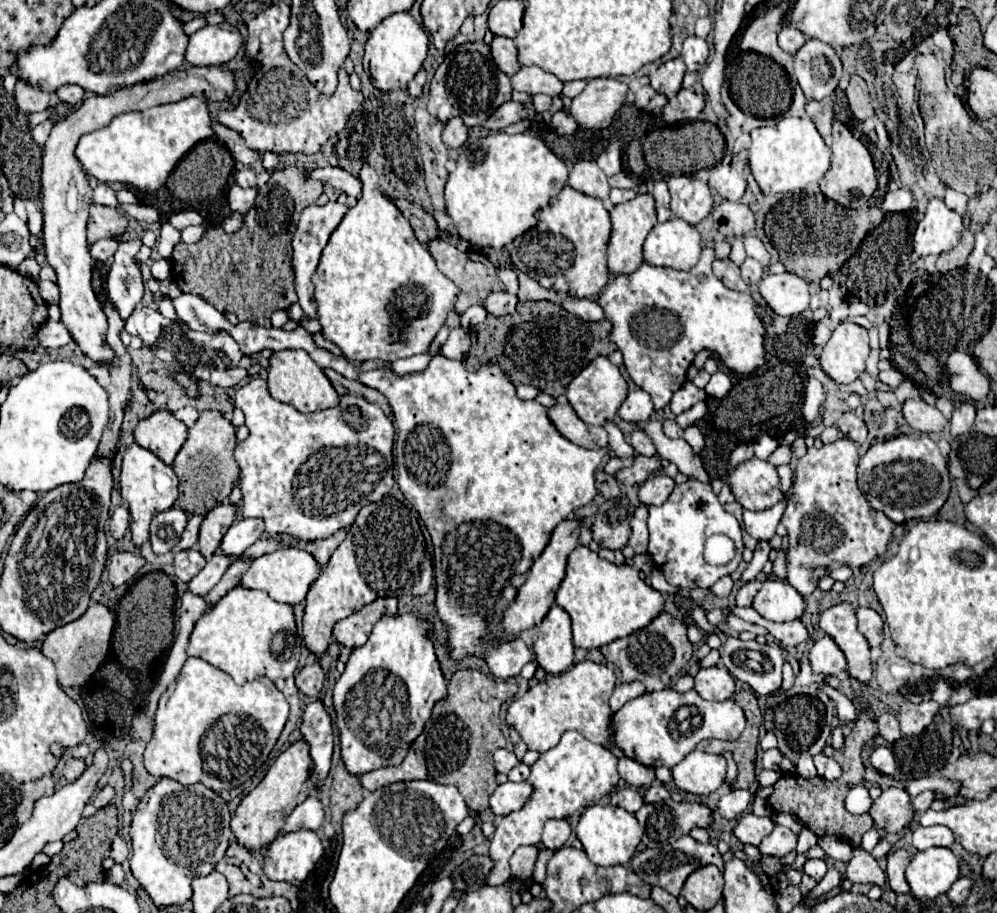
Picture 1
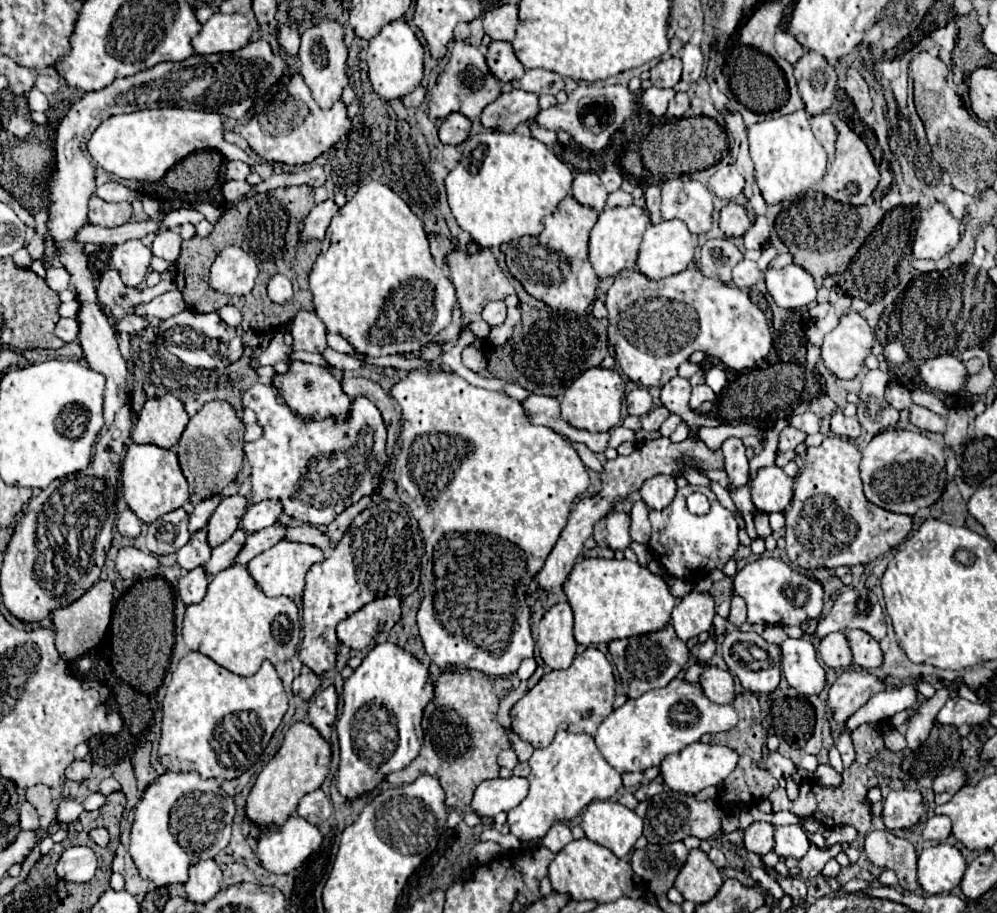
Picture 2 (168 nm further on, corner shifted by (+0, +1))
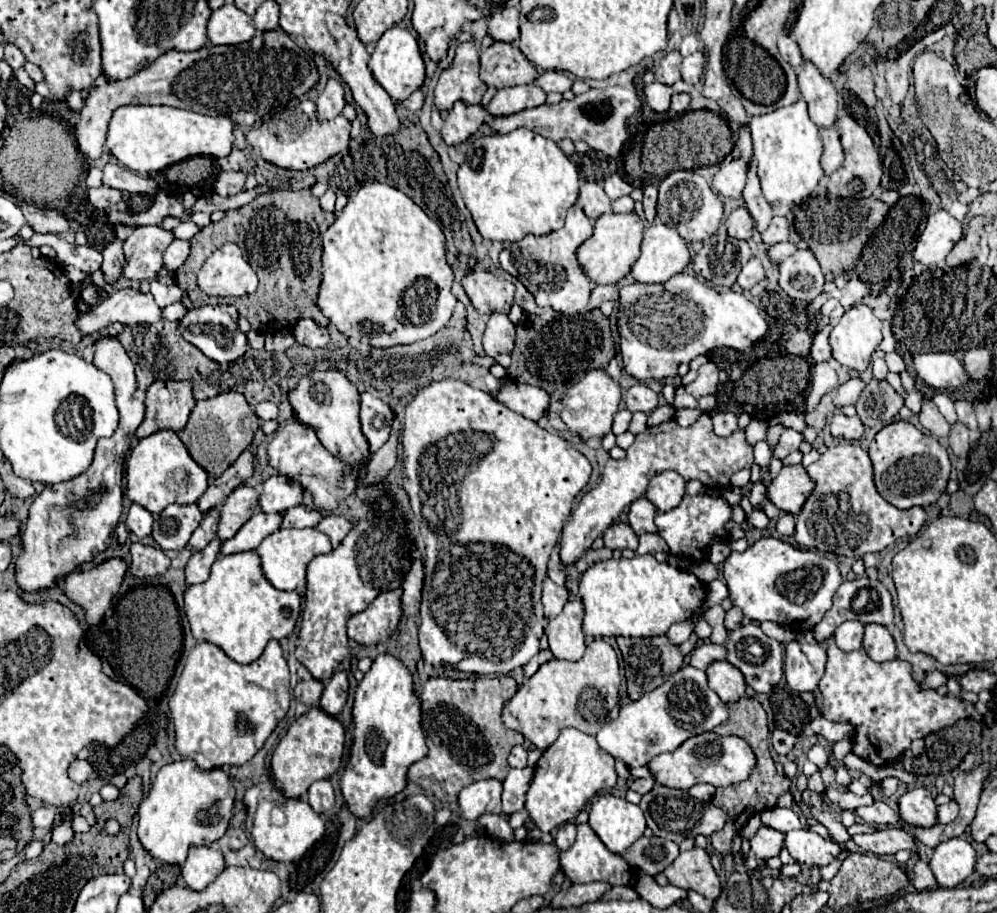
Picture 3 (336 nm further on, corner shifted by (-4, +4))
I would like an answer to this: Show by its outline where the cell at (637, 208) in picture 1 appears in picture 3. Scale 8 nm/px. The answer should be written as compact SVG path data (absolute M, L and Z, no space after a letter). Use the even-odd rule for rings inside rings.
M634 211L632 213L604 213L596 219L594 225L594 235L586 239L578 247L578 261L586 275L594 283L616 283L622 277L626 277L636 263L640 255L640 243L642 243L642 231L644 231L644 219L640 219Z

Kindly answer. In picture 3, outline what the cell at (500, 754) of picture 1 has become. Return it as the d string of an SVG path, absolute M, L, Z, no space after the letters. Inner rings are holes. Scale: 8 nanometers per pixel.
M516 745L512 751L510 751L510 757L508 757L508 763L510 767L526 767L526 749L522 745Z

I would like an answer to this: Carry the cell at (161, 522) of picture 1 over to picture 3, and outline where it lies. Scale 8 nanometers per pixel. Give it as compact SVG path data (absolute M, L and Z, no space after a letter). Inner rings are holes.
M168 505L160 515L154 517L152 537L162 549L184 549L190 535L200 525L202 513L192 505Z

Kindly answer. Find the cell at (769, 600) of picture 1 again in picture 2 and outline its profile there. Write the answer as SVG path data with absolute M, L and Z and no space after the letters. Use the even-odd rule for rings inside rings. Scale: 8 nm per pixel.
M764 556L746 564L732 578L732 590L742 596L748 606L748 624L800 626L806 620L816 620L822 612L822 584L780 558Z

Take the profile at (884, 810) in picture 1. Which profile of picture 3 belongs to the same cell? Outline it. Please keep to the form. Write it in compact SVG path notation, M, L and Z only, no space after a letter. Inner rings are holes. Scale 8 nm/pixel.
M922 785L906 791L900 799L900 817L916 827L932 827L936 823L936 803Z

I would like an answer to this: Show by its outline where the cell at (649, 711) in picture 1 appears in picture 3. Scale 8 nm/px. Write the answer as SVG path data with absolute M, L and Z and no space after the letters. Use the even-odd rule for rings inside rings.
M684 665L674 675L670 675L664 685L622 707L620 715L600 729L596 741L614 759L634 769L648 765L656 755L664 751L676 751L676 747L680 747L680 743L692 735L712 731L716 725L726 723L728 715L728 705L722 703L720 697L708 687L706 673Z

